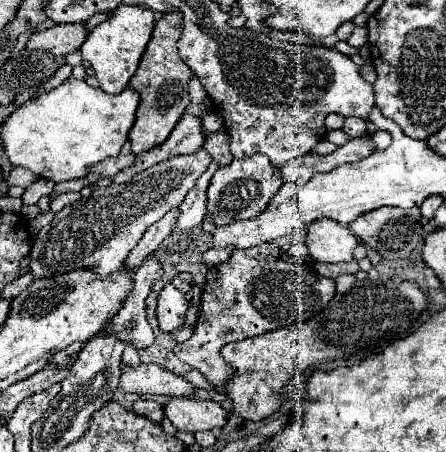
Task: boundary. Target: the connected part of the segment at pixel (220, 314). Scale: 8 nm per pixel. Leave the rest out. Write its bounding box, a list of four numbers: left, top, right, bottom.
[174,243,334,389]

